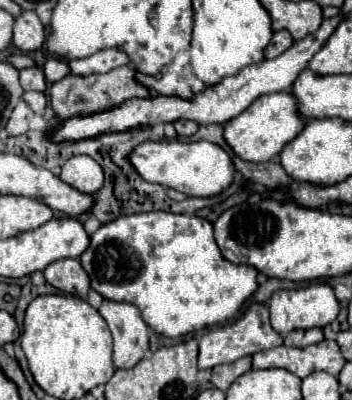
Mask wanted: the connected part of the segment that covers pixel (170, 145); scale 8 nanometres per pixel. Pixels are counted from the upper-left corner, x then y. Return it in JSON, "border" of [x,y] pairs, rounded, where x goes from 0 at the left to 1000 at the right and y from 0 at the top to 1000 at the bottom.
{"border":[[[506,348],[409,353],[375,373],[364,403],[409,453],[489,468],[500,478],[517,478],[523,488],[551,488],[551,493],[597,493],[625,483],[659,458],[665,438],[665,413],[648,383],[591,353],[557,353],[557,358],[528,358]]]}

